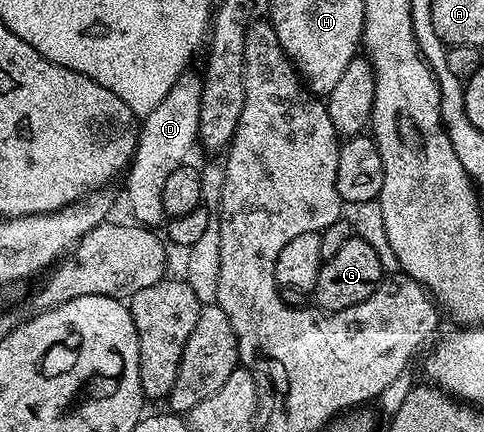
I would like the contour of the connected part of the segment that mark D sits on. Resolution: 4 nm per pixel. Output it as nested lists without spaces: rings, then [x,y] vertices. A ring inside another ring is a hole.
[[[193,70],[182,72],[171,86],[167,98],[143,117],[137,134],[137,148],[133,159],[124,173],[125,196],[129,199],[129,208],[133,211],[132,219],[141,226],[157,226],[166,219],[163,210],[163,186],[175,170],[179,170],[198,147],[197,131],[199,130],[199,102],[201,101],[202,77]]]

